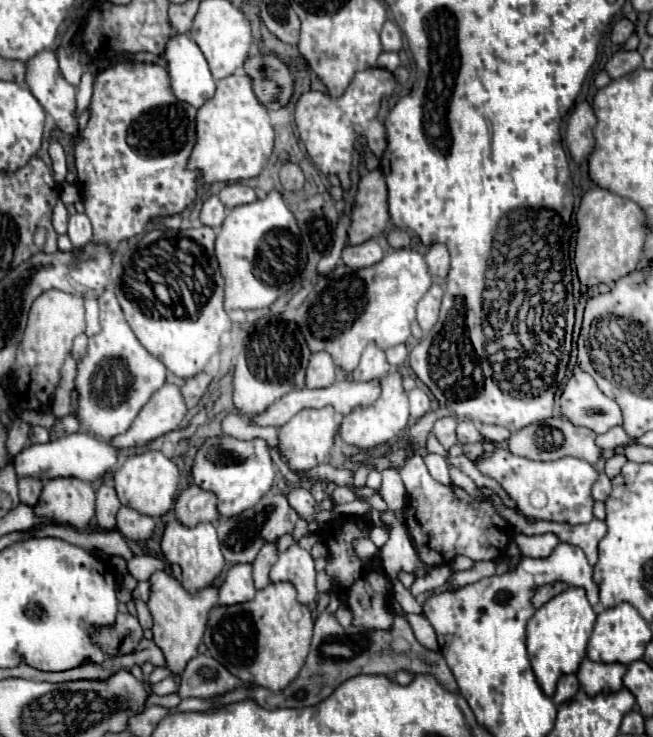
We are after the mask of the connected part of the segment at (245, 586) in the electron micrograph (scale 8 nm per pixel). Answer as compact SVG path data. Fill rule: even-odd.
M236 564L230 568L222 588L220 588L220 604L238 604L252 600L256 594L254 578L252 578L252 564Z

